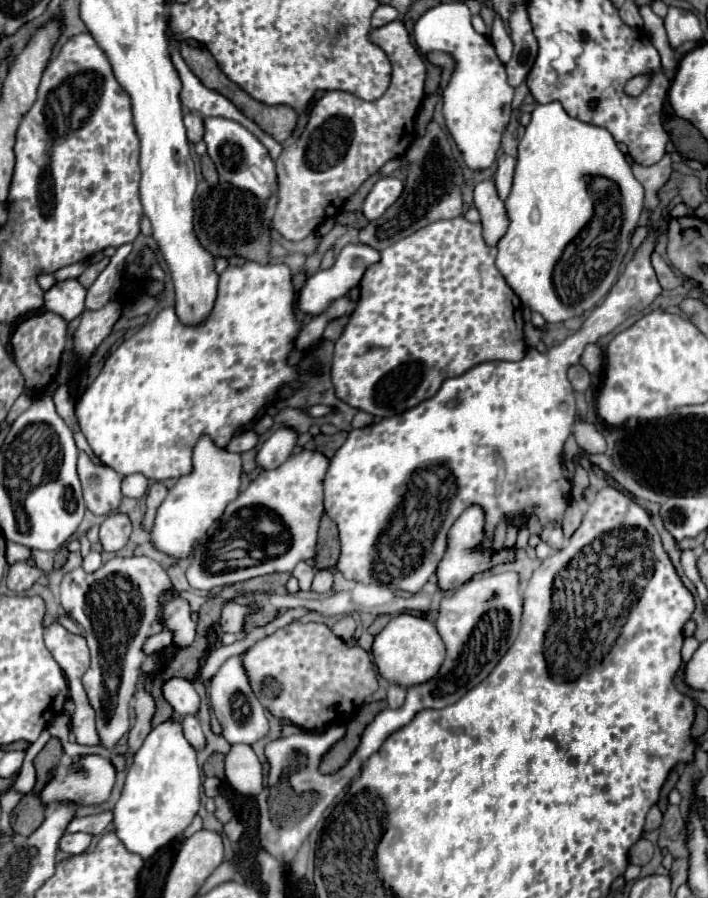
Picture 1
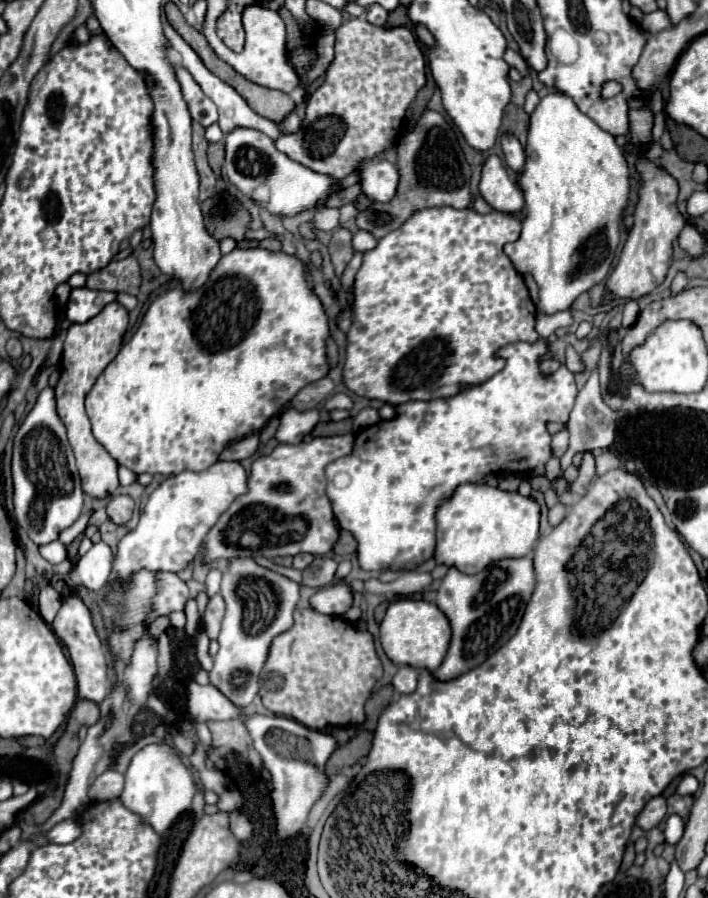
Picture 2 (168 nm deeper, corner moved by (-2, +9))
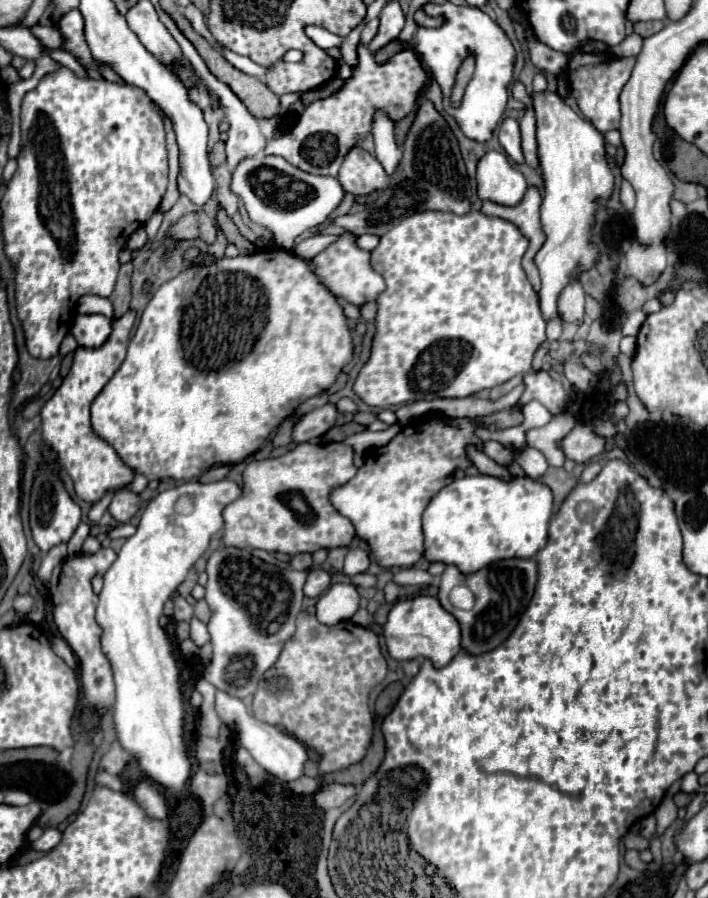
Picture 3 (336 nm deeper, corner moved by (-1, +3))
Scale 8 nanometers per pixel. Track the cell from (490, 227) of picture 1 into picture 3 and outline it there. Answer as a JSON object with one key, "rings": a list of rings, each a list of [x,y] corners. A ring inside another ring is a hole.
{"rings":[[[486,152],[478,162],[478,196],[502,206],[516,206],[526,192],[526,178],[502,152]]]}

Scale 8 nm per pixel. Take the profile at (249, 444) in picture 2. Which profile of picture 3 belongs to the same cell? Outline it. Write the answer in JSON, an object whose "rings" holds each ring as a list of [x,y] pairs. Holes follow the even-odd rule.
{"rings":[[[214,466],[210,468],[206,474],[200,476],[200,482],[216,482],[216,480],[224,480],[228,476],[228,472],[232,470],[232,466]]]}

